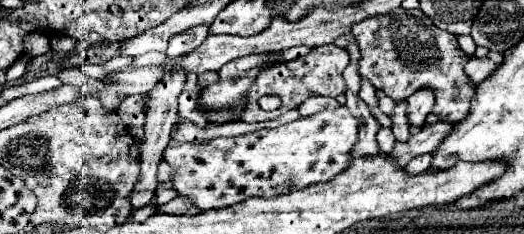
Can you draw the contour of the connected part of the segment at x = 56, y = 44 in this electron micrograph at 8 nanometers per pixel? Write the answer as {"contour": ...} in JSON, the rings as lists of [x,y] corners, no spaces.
{"contour":[[[65,35],[51,37],[51,51],[65,53],[65,51],[73,51],[73,49],[75,49],[75,39],[73,37],[65,37]]]}

